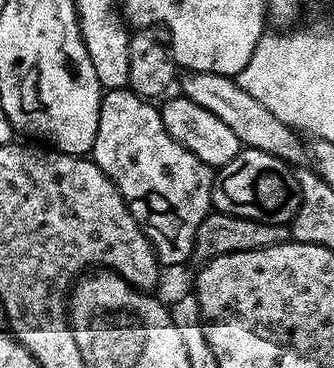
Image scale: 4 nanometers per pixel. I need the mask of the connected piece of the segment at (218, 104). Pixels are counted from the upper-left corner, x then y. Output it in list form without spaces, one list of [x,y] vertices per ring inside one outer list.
[[[187,71],[182,74],[181,85],[182,81],[182,96],[193,99],[193,103],[198,103],[201,107],[213,111],[213,115],[223,120],[233,130],[233,135],[237,135],[240,146],[257,151],[269,151],[269,155],[277,155],[277,159],[287,162],[292,167],[302,166],[308,160],[309,149],[306,144],[303,146],[302,139],[304,138],[291,126],[281,123],[281,119],[277,119],[277,115],[273,115],[269,107],[257,103],[257,99],[253,99],[249,91],[241,91],[236,78],[216,73]]]

